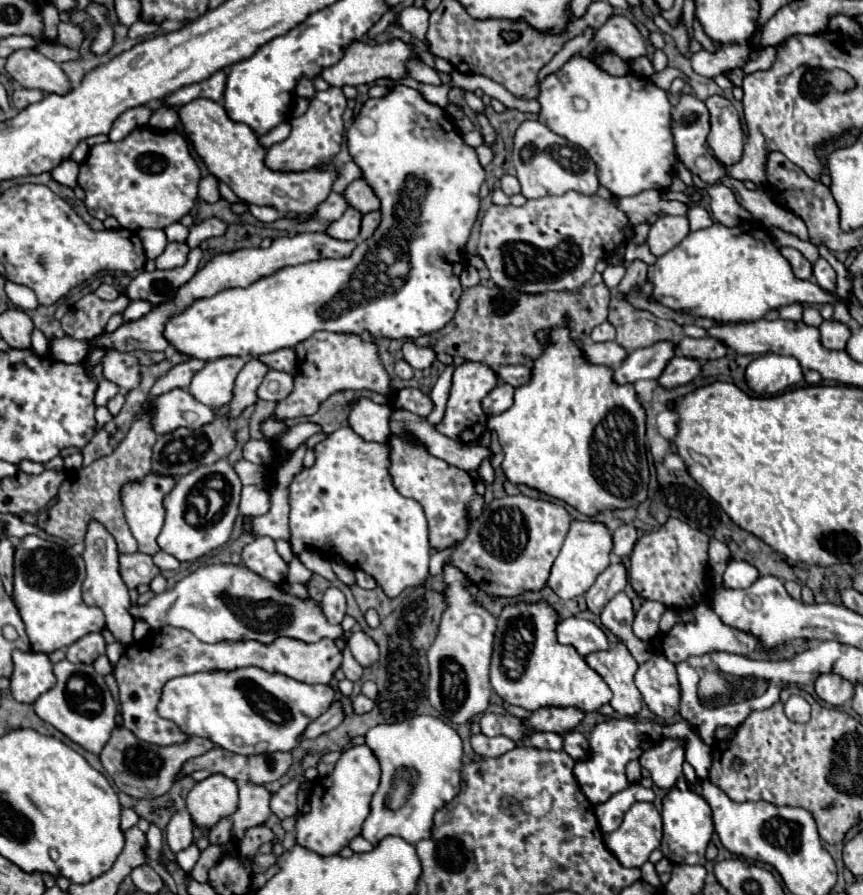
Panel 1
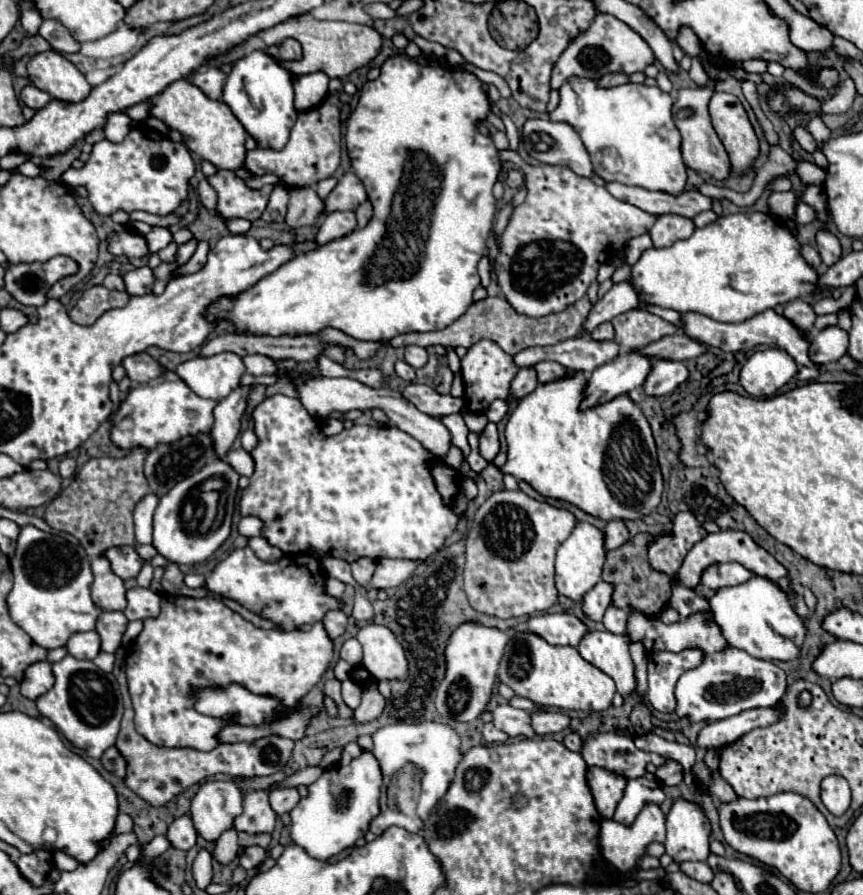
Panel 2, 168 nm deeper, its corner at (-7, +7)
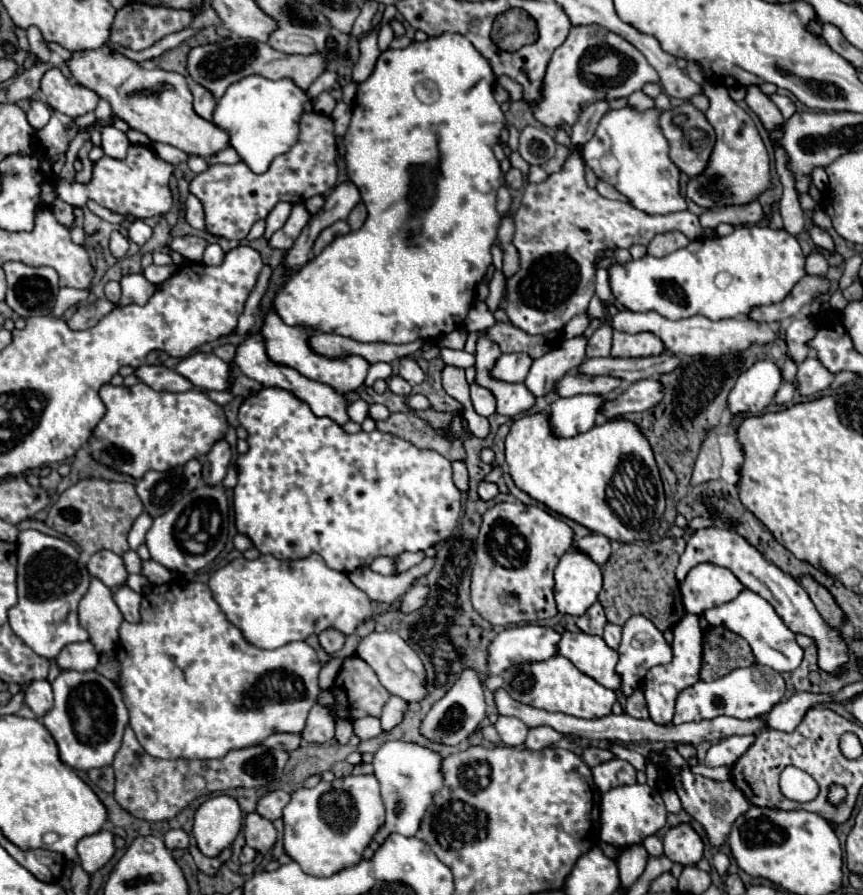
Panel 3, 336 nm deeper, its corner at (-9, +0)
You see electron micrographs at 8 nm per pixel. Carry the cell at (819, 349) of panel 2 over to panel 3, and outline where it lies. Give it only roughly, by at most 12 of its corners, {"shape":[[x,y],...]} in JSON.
{"shape":[[807,357],[797,371],[797,391],[805,397],[831,385],[817,357]]}

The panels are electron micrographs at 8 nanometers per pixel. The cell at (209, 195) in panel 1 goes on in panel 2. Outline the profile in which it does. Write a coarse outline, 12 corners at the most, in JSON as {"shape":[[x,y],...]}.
{"shape":[[207,180],[199,182],[199,198],[207,210],[215,210],[217,192]]}

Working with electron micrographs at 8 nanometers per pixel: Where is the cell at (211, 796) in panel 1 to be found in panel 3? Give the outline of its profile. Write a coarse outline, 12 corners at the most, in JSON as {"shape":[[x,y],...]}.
{"shape":[[217,795],[195,813],[199,851],[217,857],[241,831],[235,799]]}

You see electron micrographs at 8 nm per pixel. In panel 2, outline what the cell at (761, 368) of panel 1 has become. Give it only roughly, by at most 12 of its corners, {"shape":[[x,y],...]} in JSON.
{"shape":[[759,350],[741,368],[741,384],[769,398],[797,372],[785,350]]}

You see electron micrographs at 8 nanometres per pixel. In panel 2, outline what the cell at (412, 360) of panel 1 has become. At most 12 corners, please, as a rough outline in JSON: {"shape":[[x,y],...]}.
{"shape":[[421,346],[405,348],[405,362],[413,368],[427,364],[427,350]]}

